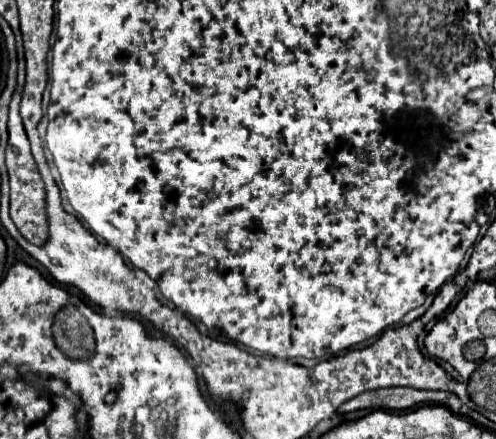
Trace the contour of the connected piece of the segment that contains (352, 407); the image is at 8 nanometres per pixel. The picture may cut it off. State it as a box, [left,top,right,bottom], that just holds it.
[340,387,462,413]

